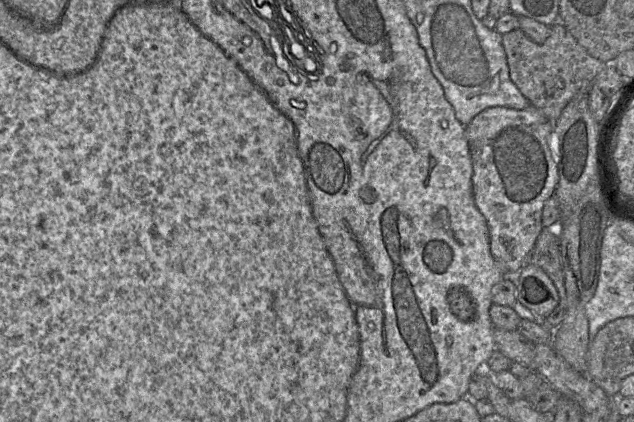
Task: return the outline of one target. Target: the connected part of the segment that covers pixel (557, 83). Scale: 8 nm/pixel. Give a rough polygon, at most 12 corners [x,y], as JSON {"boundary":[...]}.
{"boundary":[[561,22],[502,35],[510,79],[551,122],[607,66]]}

